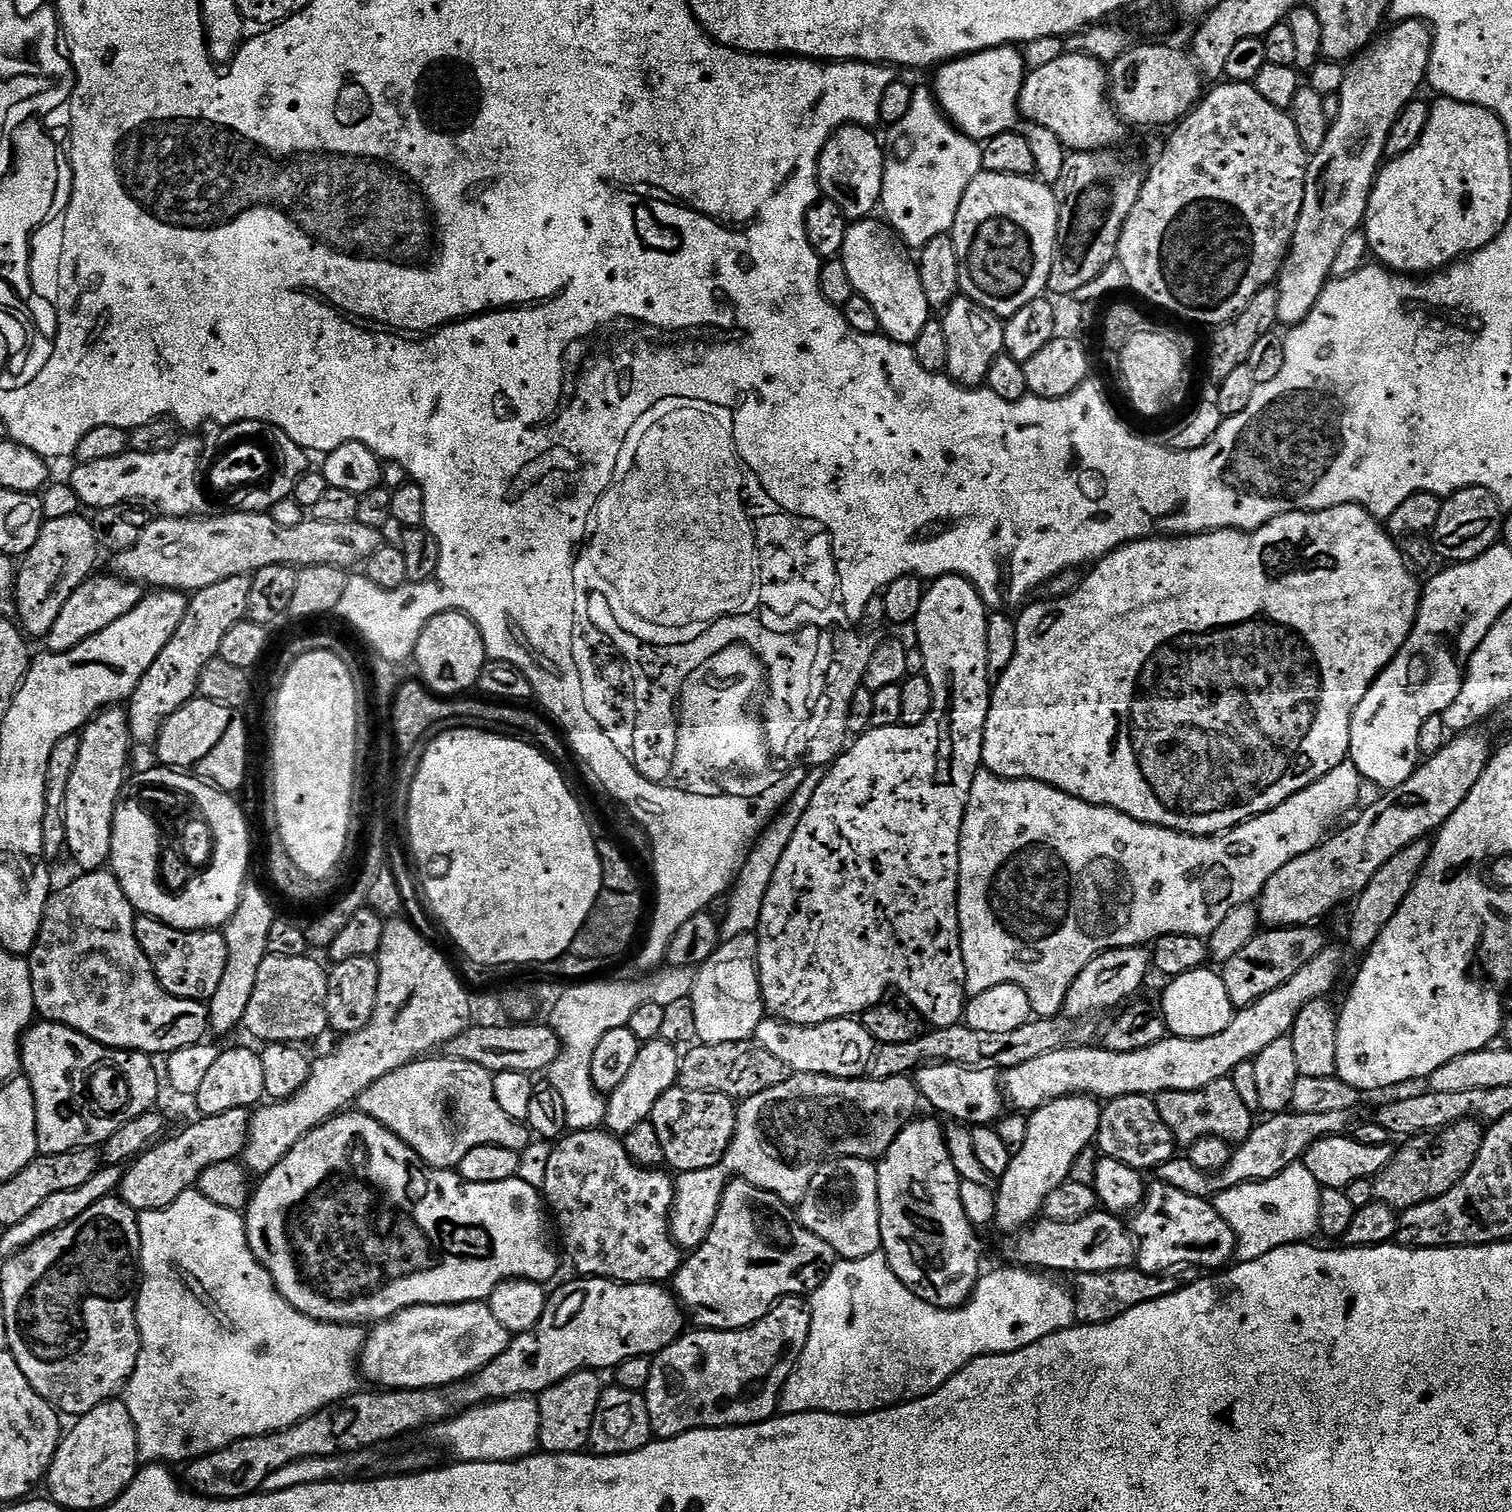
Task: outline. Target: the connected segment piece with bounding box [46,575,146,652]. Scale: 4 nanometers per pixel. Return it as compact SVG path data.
M94 576L80 582L76 593L65 599L62 614L58 614L58 622L54 622L54 626L50 626L46 637L48 652L65 652L78 646L86 638L102 631L106 626L110 626L110 622L122 618L122 614L130 614L130 610L134 610L138 606L138 602L143 600L146 595L145 589L141 585L129 582L127 579L124 581L119 580L116 576Z

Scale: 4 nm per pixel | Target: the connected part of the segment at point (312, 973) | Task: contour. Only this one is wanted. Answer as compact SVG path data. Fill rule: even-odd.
M269 954L258 966L258 982L254 986L254 994L250 1004L246 1006L243 1027L258 1039L268 1044L286 1044L300 1042L296 1040L312 1040L322 1028L321 1018L326 1017L326 994L328 993L328 972L311 955L298 958L282 958Z

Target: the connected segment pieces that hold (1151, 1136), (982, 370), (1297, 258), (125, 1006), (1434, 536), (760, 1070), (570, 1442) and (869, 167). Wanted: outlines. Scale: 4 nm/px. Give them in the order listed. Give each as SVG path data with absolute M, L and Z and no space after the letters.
M1119 1096L1116 1100L1107 1101L1100 1114L1094 1144L1101 1148L1104 1156L1137 1170L1159 1169L1161 1164L1173 1160L1178 1151L1172 1132L1162 1122L1156 1101L1150 1096Z
M967 298L953 299L944 314L942 323L946 330L947 375L961 386L983 385L994 358L1004 352L1004 326L1001 317Z
M1401 20L1388 33L1377 35L1363 52L1356 53L1344 69L1344 81L1338 93L1340 105L1338 118L1330 121L1326 142L1317 152L1311 153L1308 162L1308 177L1304 183L1304 201L1300 217L1294 230L1292 247L1284 257L1284 266L1275 281L1278 298L1277 321L1281 325L1295 326L1303 322L1310 310L1318 302L1325 284L1332 273L1334 258L1338 250L1353 235L1352 232L1364 223L1368 209L1368 195L1372 192L1372 183L1385 159L1384 147L1388 145L1390 130L1399 120L1402 110L1412 100L1417 99L1416 92L1425 83L1428 63L1432 53L1432 29L1422 20Z
M111 870L86 872L77 877L65 888L57 887L48 897L40 933L27 957L35 1011L39 1015L41 1012L45 1021L64 1024L82 1033L93 1045L105 1044L128 1052L149 1052L163 1057L201 1043L210 1032L207 1003L171 996L160 985L136 937L138 913L126 898L118 878Z
M1463 488L1452 493L1440 505L1438 522L1430 533L1431 544L1437 557L1444 562L1459 562L1478 558L1485 550L1497 543L1502 536L1502 508L1484 488Z
M726 1042L725 1044L700 1044L687 1053L680 1061L679 1087L695 1092L717 1092L732 1097L733 1101L749 1100L762 1090L770 1090L786 1082L794 1074L786 1062L774 1058L765 1048L755 1042Z
M585 1370L570 1374L545 1392L539 1393L540 1443L545 1453L554 1456L580 1454L589 1447L590 1430L594 1426L594 1414L602 1403L602 1383L595 1371Z
M845 124L836 129L824 143L820 155L820 169L816 179L820 182L821 193L835 204L847 205L847 200L865 200L874 205L881 199L883 188L884 149L881 141L863 124Z

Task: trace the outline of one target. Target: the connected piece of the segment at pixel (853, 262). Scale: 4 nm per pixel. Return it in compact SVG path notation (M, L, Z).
M860 220L849 223L848 233L844 236L844 245L840 248L839 259L844 264L846 278L850 278L850 286L857 297L868 303L870 311L876 315L880 323L879 331L893 340L896 344L915 345L918 334L922 332L922 326L930 318L930 305L926 298L926 290L922 290L920 281L920 269L915 263L912 264L900 253L901 245L894 235L893 229L887 223L879 224L876 220Z

